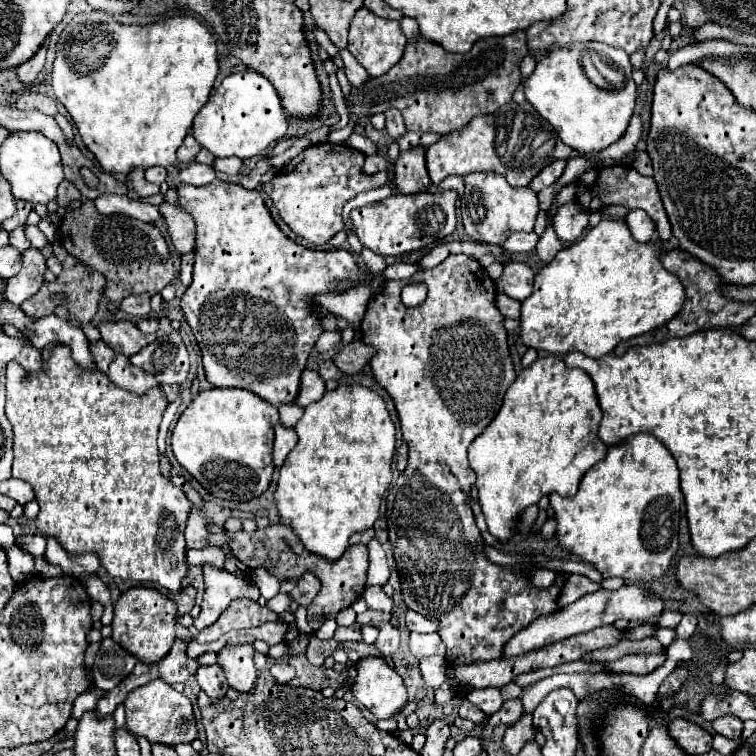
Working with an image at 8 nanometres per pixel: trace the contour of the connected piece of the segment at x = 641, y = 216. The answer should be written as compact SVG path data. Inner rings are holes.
M640 208L628 212L626 224L630 226L630 232L632 232L632 236L638 242L646 242L646 240L650 240L656 234L656 226L654 226L652 218L644 210L640 210Z

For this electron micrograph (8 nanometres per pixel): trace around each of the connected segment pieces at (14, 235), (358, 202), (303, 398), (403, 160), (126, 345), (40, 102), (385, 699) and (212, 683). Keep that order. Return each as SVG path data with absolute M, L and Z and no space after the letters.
M18 226L16 230L10 232L10 244L12 244L14 248L18 248L20 252L24 252L26 248L30 248L30 240L28 240L26 234L24 234L24 226Z
M388 172L388 182L386 182L384 188L370 190L370 192L362 192L362 194L354 196L352 200L348 200L348 202L344 204L344 224L346 228L349 228L352 232L355 231L354 224L352 224L352 220L350 220L350 212L352 212L354 208L360 208L360 206L366 206L366 204L384 200L384 198L388 198L390 194L392 194L392 174Z
M306 370L302 374L302 382L300 384L302 386L300 386L300 394L298 394L296 404L302 406L302 408L306 408L308 404L320 400L324 396L324 392L326 392L326 384L324 384L322 376L316 370Z
M416 146L412 150L400 152L394 166L394 182L400 194L424 192L432 182L426 172L426 148Z
M130 320L120 322L100 322L98 330L102 334L102 340L116 352L122 352L126 356L134 356L140 352L148 342L156 340L156 334L142 334L138 326Z
M22 94L16 100L16 108L18 110L40 110L40 112L50 114L50 116L54 116L58 112L56 102L44 94Z
M366 656L356 662L356 680L352 684L352 694L360 704L364 704L376 718L388 718L397 715L397 726L400 731L408 730L406 718L398 715L406 704L406 686L394 666L384 656Z
M210 664L210 666L200 666L196 672L196 682L198 686L210 696L210 698L222 698L228 690L228 682L224 676L222 666Z

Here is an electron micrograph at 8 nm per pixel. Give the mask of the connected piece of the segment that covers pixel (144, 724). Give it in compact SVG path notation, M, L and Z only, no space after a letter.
M156 678L136 690L132 690L126 700L126 728L132 734L144 736L150 742L162 742L168 746L186 742L190 744L196 738L196 720L194 720L194 712L192 712L192 704L190 700L176 692L168 682L164 682L162 678Z

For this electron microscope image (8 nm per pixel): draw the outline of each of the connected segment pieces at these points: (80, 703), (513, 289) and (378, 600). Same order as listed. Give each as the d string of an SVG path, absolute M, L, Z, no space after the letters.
M90 688L88 692L84 692L84 694L80 694L78 698L76 698L76 702L74 702L74 708L72 708L72 718L76 718L76 720L80 720L82 718L82 714L86 712L86 710L94 710L96 708L96 704L98 704L98 700L100 698L104 698L104 690L100 690L100 688Z
M510 262L504 266L504 274L498 282L498 288L514 300L526 300L532 294L534 270L524 262Z
M368 586L364 590L364 600L366 600L368 608L372 608L372 610L382 610L382 612L392 610L392 598L386 596L380 586Z

